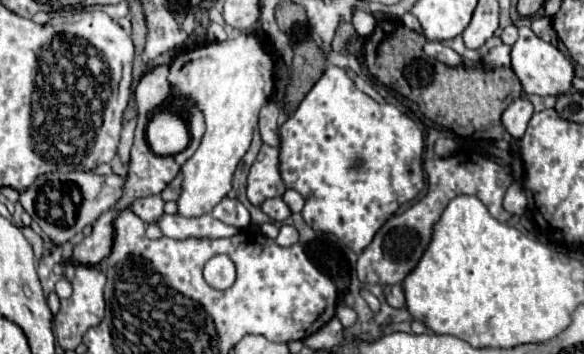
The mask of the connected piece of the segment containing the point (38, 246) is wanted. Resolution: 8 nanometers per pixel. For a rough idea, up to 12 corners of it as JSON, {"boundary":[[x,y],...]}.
{"boundary":[[23,229],[23,235],[31,241],[35,257],[43,255],[45,241],[33,229]]}

